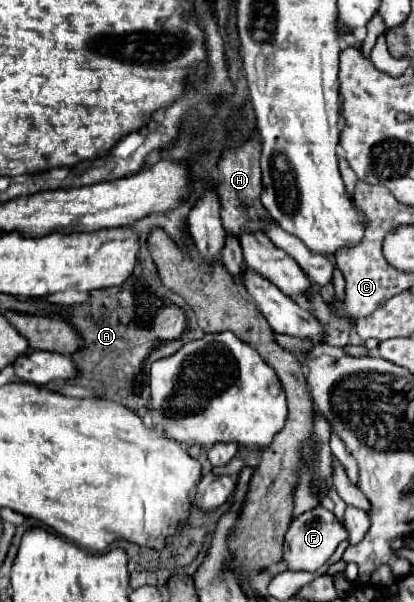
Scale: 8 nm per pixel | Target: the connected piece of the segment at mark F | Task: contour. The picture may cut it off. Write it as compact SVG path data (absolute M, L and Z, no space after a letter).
M318 505L316 509L308 511L306 515L300 515L290 523L290 529L286 533L286 543L284 543L284 561L292 571L316 571L332 557L336 547L346 539L348 539L348 531L344 523L332 511Z

